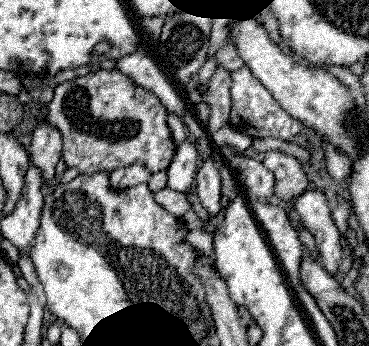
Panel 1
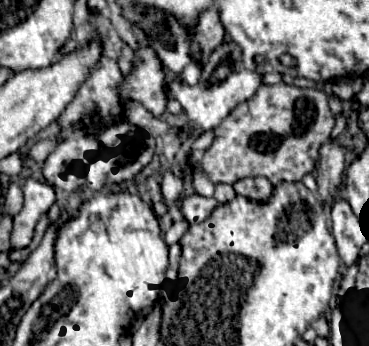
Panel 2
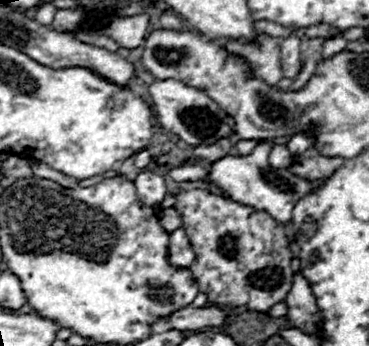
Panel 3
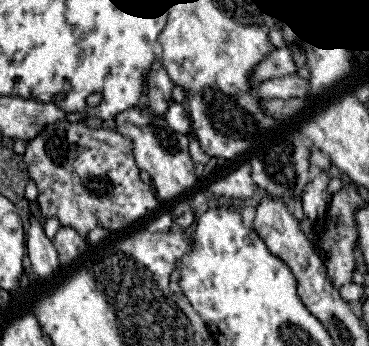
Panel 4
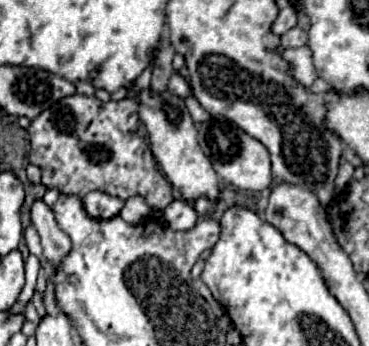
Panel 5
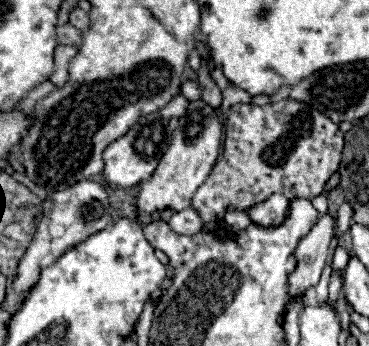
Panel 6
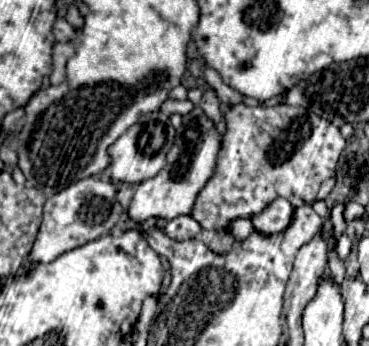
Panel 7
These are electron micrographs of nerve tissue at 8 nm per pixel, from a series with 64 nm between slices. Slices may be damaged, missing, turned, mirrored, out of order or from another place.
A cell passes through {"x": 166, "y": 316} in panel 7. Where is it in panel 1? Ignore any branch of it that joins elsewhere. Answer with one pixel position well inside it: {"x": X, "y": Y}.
{"x": 113, "y": 265}

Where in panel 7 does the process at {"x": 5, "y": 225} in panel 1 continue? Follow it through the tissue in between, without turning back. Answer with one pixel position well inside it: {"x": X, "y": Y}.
{"x": 360, "y": 307}

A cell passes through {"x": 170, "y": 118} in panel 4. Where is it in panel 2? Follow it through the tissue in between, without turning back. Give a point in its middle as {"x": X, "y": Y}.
{"x": 191, "y": 75}

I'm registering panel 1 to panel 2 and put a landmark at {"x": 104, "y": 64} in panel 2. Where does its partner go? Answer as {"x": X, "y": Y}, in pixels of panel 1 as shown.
{"x": 248, "y": 73}

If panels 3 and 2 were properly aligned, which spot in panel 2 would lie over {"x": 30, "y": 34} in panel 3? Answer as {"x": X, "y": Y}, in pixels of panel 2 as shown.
{"x": 15, "y": 293}

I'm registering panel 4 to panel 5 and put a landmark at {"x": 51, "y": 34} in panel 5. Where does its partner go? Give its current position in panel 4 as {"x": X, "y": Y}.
{"x": 44, "y": 60}

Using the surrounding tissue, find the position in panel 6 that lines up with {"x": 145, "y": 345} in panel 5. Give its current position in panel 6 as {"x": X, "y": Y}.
{"x": 223, "y": 345}

